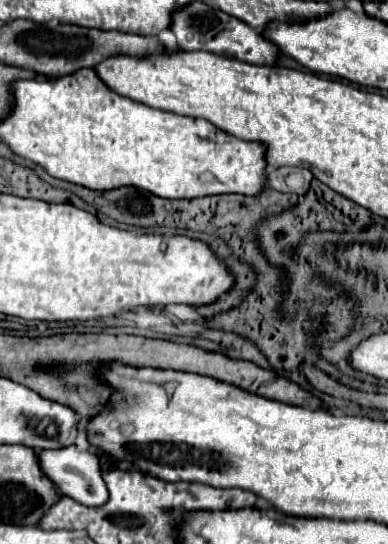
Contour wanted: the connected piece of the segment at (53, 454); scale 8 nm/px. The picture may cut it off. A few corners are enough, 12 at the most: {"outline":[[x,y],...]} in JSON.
{"outline":[[75,445],[41,451],[43,473],[67,497],[109,499],[101,465]]}

